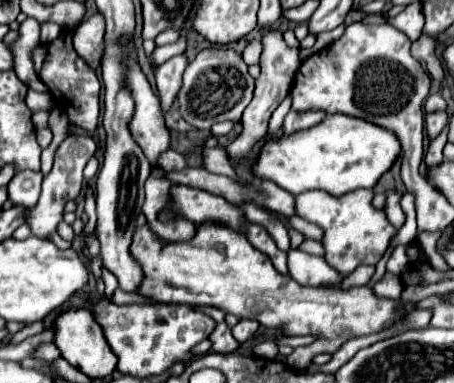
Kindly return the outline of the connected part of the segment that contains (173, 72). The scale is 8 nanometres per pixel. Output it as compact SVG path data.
M178 54L174 58L170 58L168 62L160 64L156 68L156 86L160 92L160 102L164 106L164 112L170 108L170 104L176 98L176 92L180 90L180 82L182 82L182 72L188 66L188 56L186 54Z

